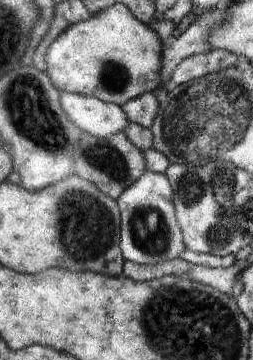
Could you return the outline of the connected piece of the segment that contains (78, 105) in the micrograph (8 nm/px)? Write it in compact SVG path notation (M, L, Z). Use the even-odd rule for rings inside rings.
M63 92L63 110L71 122L97 138L114 137L127 130L131 118L122 106L95 97Z

